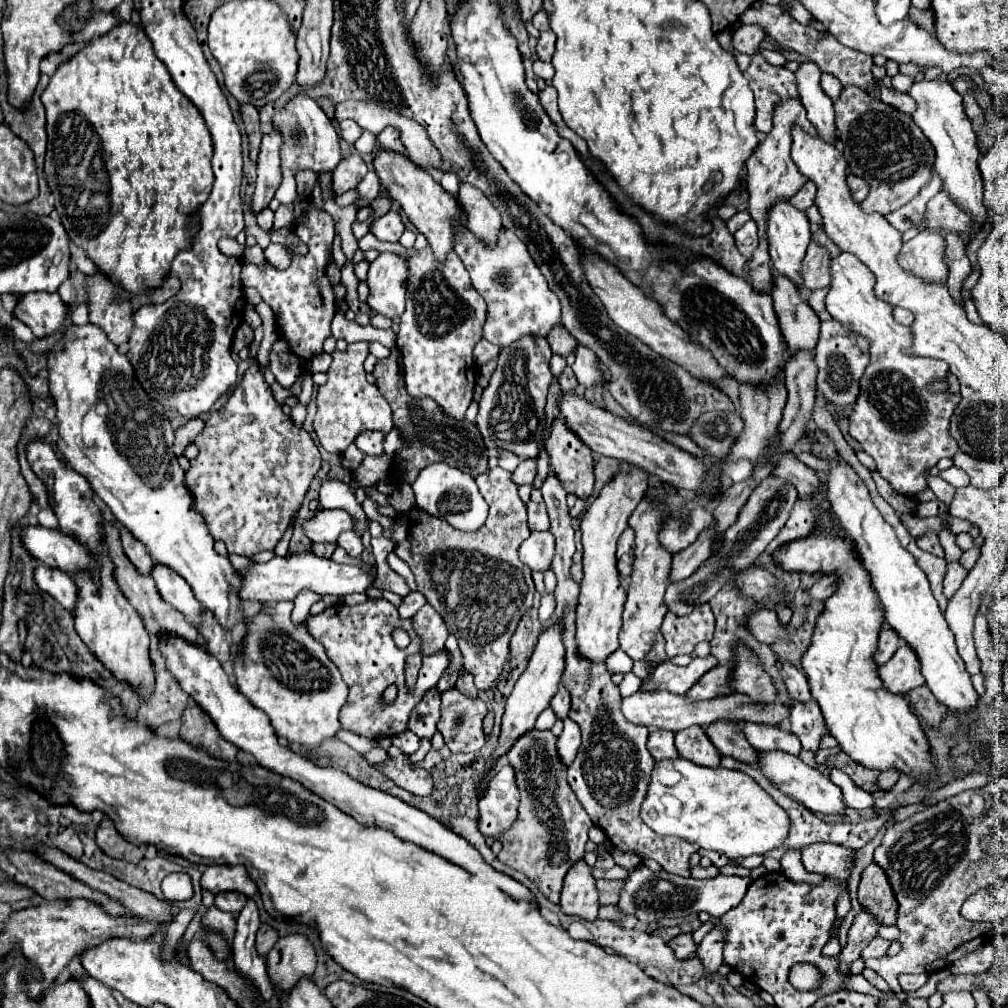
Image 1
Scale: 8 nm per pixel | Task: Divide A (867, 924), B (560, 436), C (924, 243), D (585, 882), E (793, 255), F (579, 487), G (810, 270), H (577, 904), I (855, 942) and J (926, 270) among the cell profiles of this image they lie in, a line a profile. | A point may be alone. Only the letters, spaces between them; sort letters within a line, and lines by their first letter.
A I
B F
C J
D H
E
G

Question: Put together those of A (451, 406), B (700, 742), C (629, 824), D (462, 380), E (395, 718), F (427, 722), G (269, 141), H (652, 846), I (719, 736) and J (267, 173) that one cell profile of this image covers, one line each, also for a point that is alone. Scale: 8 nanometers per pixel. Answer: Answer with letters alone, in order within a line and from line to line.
A D
B
C H
E
F
G J
I

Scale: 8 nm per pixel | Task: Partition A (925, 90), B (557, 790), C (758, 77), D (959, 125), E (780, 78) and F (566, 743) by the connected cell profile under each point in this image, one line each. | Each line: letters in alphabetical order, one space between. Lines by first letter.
A D
B
C E
F

